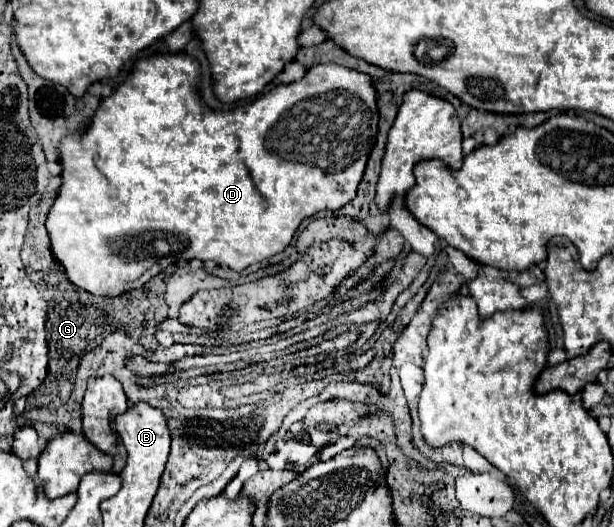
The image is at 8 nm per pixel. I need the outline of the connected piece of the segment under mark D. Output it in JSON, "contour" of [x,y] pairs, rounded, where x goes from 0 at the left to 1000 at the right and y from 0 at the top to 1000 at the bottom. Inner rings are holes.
{"contour":[[[272,101],[272,104],[246,104],[246,108],[233,108],[233,112],[226,112],[226,116],[217,123],[213,139],[210,139],[210,142],[207,142],[207,150],[204,150],[204,154],[200,154],[200,157],[184,173],[184,180],[178,180],[178,184],[164,188],[164,195],[161,195],[158,211],[155,211],[155,214],[151,214],[151,222],[148,222],[148,233],[145,233],[142,249],[138,249],[132,260],[109,256],[109,260],[103,260],[103,264],[99,264],[99,271],[96,271],[96,309],[99,309],[99,317],[103,317],[103,324],[99,324],[99,355],[96,355],[96,370],[93,370],[93,378],[90,378],[90,385],[86,385],[83,400],[80,400],[80,408],[77,408],[73,431],[77,431],[77,438],[80,438],[80,454],[83,454],[83,480],[86,480],[86,491],[103,507],[103,518],[109,522],[109,529],[112,529],[119,541],[125,541],[129,548],[135,548],[135,552],[142,552],[142,556],[148,556],[148,560],[191,564],[191,560],[197,560],[197,556],[204,556],[204,552],[217,552],[217,548],[233,545],[243,529],[249,529],[249,526],[252,526],[252,522],[259,522],[269,507],[275,507],[279,499],[285,499],[285,495],[292,495],[292,491],[350,495],[353,503],[370,503],[370,507],[373,507],[373,510],[379,510],[379,514],[396,514],[399,507],[406,507],[406,503],[412,503],[412,499],[422,499],[422,495],[428,495],[428,491],[435,491],[435,488],[441,488],[441,484],[448,484],[448,480],[461,476],[461,472],[471,465],[471,457],[474,457],[477,442],[484,438],[484,431],[487,431],[487,423],[490,423],[493,416],[500,416],[500,412],[507,412],[507,408],[513,408],[513,404],[520,404],[520,400],[533,400],[533,397],[555,397],[559,389],[565,389],[565,385],[578,374],[578,366],[581,366],[581,351],[588,347],[588,336],[591,336],[591,321],[594,321],[594,309],[598,309],[601,287],[607,283],[607,271],[611,271],[611,256],[614,256],[614,230],[617,230],[617,222],[614,222],[614,218],[617,218],[617,214],[614,214],[614,188],[611,188],[611,176],[607,176],[607,154],[601,154],[601,146],[594,146],[594,139],[581,139],[578,131],[565,131],[565,127],[542,123],[542,120],[536,120],[536,123],[513,123],[513,127],[507,127],[507,131],[497,139],[497,146],[493,146],[490,154],[480,154],[480,157],[446,165],[438,175],[406,192],[406,195],[378,205],[379,211],[344,211],[344,207],[327,192],[327,184],[324,184],[324,180],[321,180],[321,173],[318,173],[321,157],[324,157],[324,120],[321,120],[314,108],[301,104],[301,101]],[[178,457],[191,457],[191,465],[194,465],[194,472],[191,472],[191,476],[194,476],[194,480],[184,480],[184,472],[178,472]]]}

